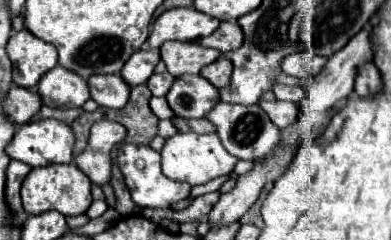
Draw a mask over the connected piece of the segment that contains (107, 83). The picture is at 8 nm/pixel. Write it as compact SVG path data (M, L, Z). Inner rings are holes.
M108 74L108 76L92 76L88 80L90 88L90 98L98 106L106 108L124 108L130 96L130 86L118 76L118 74Z

